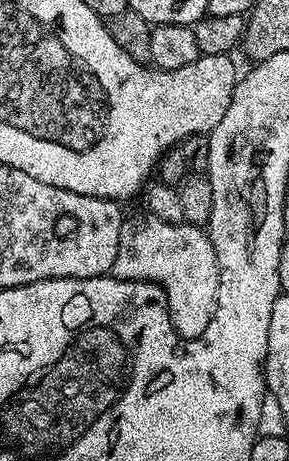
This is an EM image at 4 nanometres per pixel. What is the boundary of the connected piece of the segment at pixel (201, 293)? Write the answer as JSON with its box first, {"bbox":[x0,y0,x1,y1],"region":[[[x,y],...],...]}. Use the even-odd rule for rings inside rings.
{"bbox":[110,214,219,340],"region":[[[150,214],[143,216],[128,215],[121,226],[121,242],[117,242],[117,258],[113,258],[110,275],[116,280],[144,280],[156,284],[163,290],[167,299],[167,308],[171,312],[171,325],[184,340],[196,340],[203,336],[217,310],[217,294],[219,293],[219,267],[215,243],[200,225],[174,224],[161,222],[161,218]]]}

